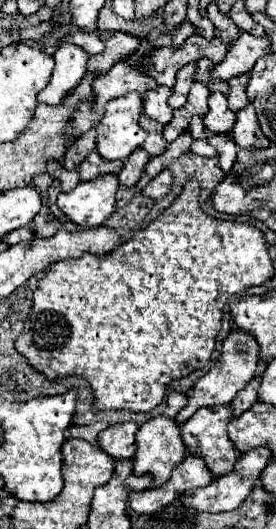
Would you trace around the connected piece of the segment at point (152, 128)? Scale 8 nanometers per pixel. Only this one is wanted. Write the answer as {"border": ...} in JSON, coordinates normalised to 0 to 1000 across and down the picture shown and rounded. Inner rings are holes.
{"border":[[[511,221],[504,225],[504,236],[518,244],[533,244],[533,263],[518,267],[518,282],[547,293],[547,297],[569,297],[583,293],[598,282],[605,282],[605,267],[591,267],[591,236],[576,236],[576,229],[547,229],[547,221]]]}

